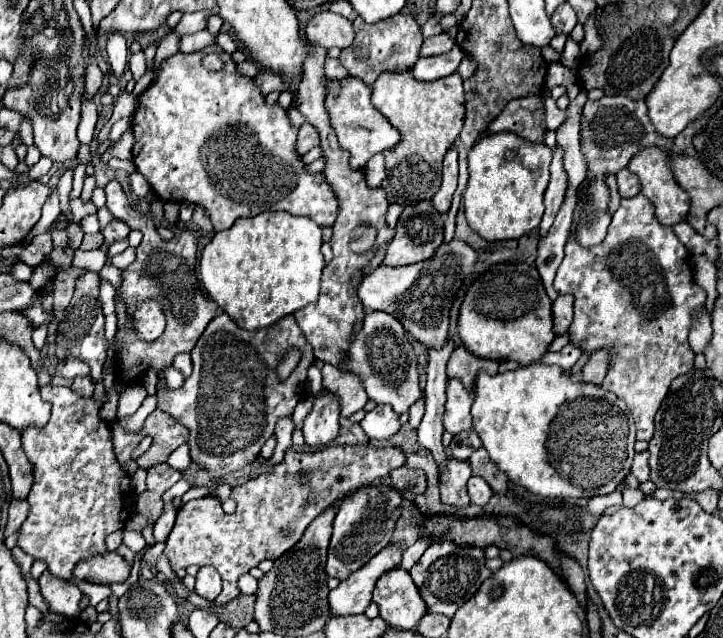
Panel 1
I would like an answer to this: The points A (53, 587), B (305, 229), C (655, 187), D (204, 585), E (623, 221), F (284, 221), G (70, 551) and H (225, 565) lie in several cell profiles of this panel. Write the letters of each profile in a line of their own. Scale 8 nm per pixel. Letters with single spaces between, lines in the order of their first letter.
A
B F
C
D
E
G
H

